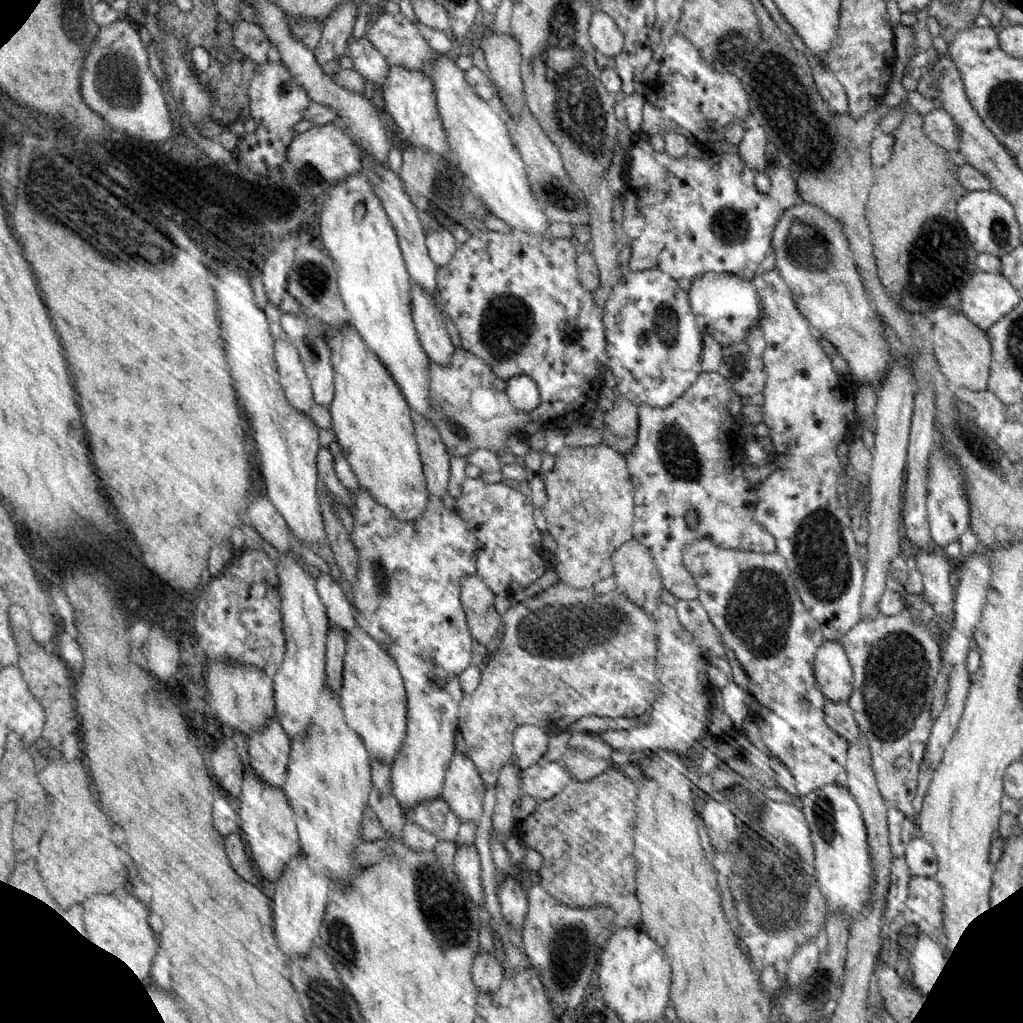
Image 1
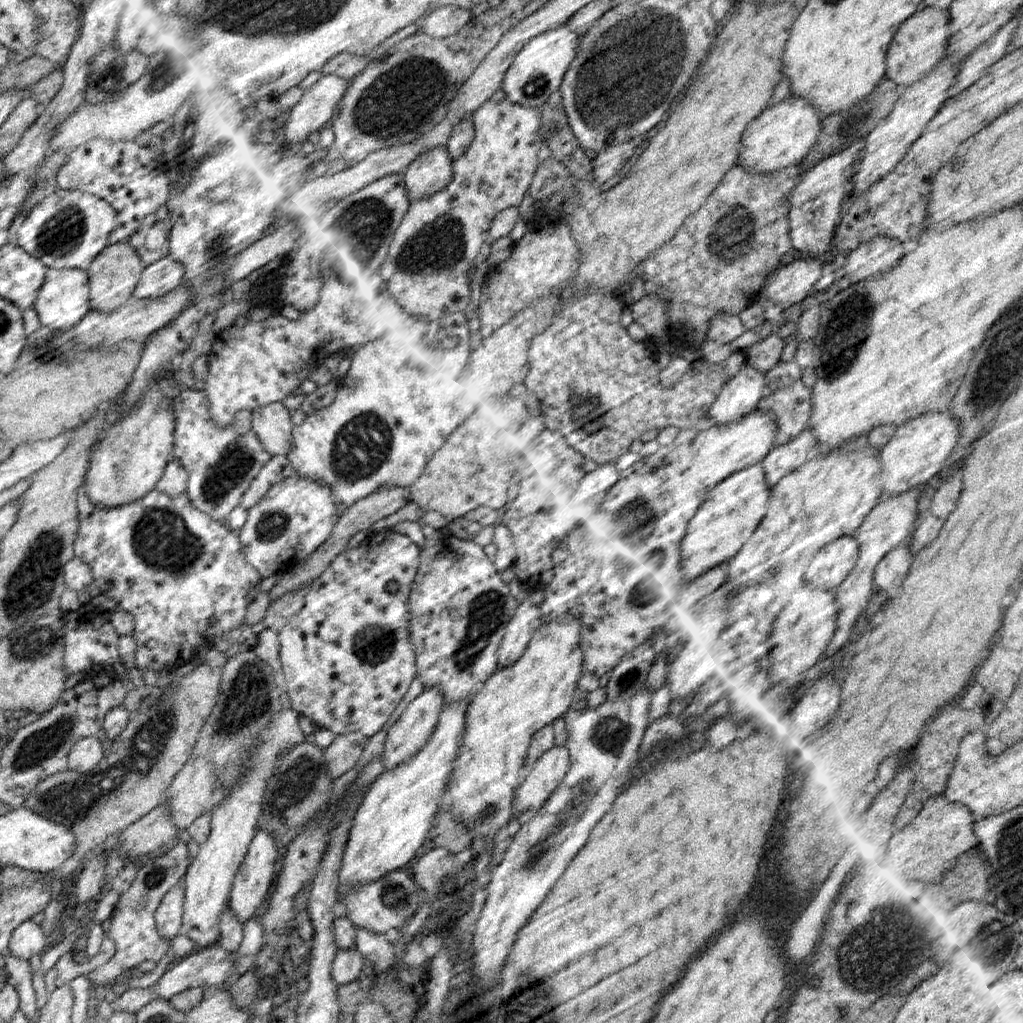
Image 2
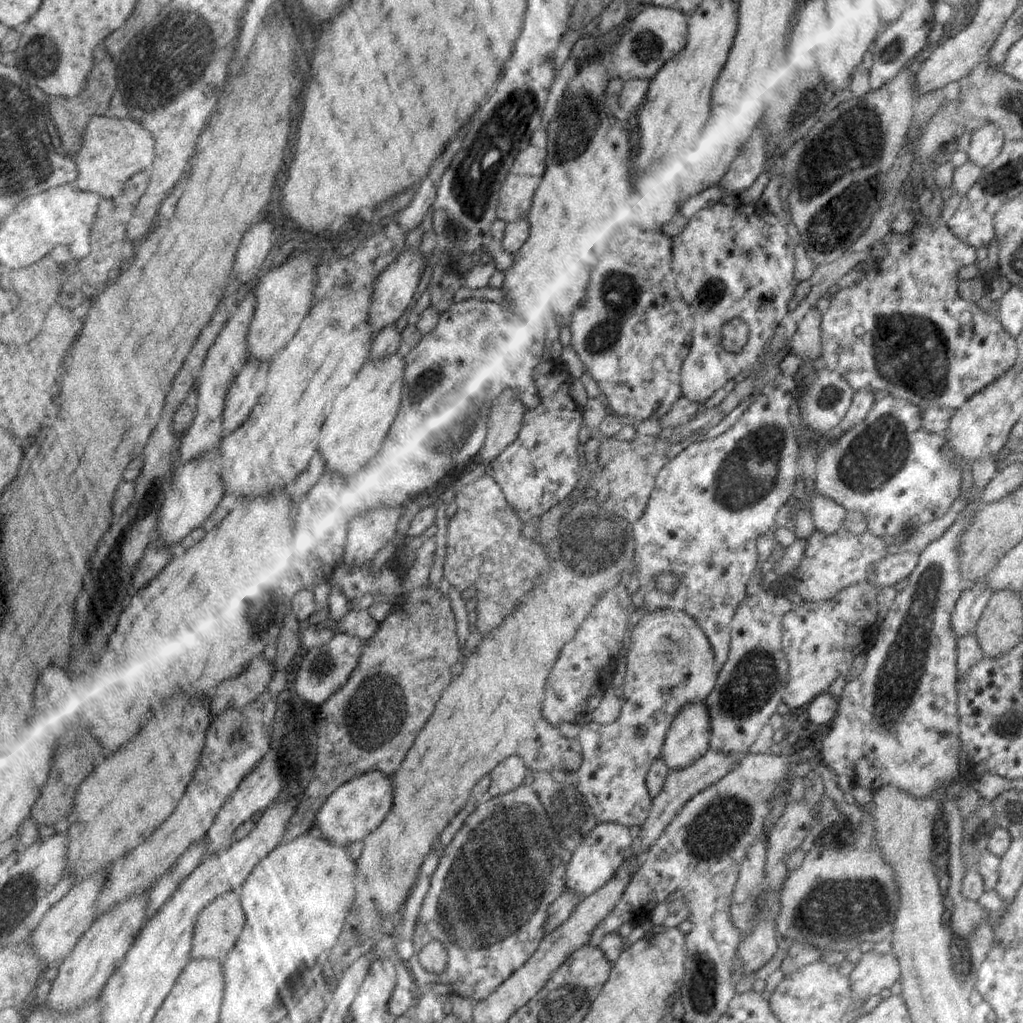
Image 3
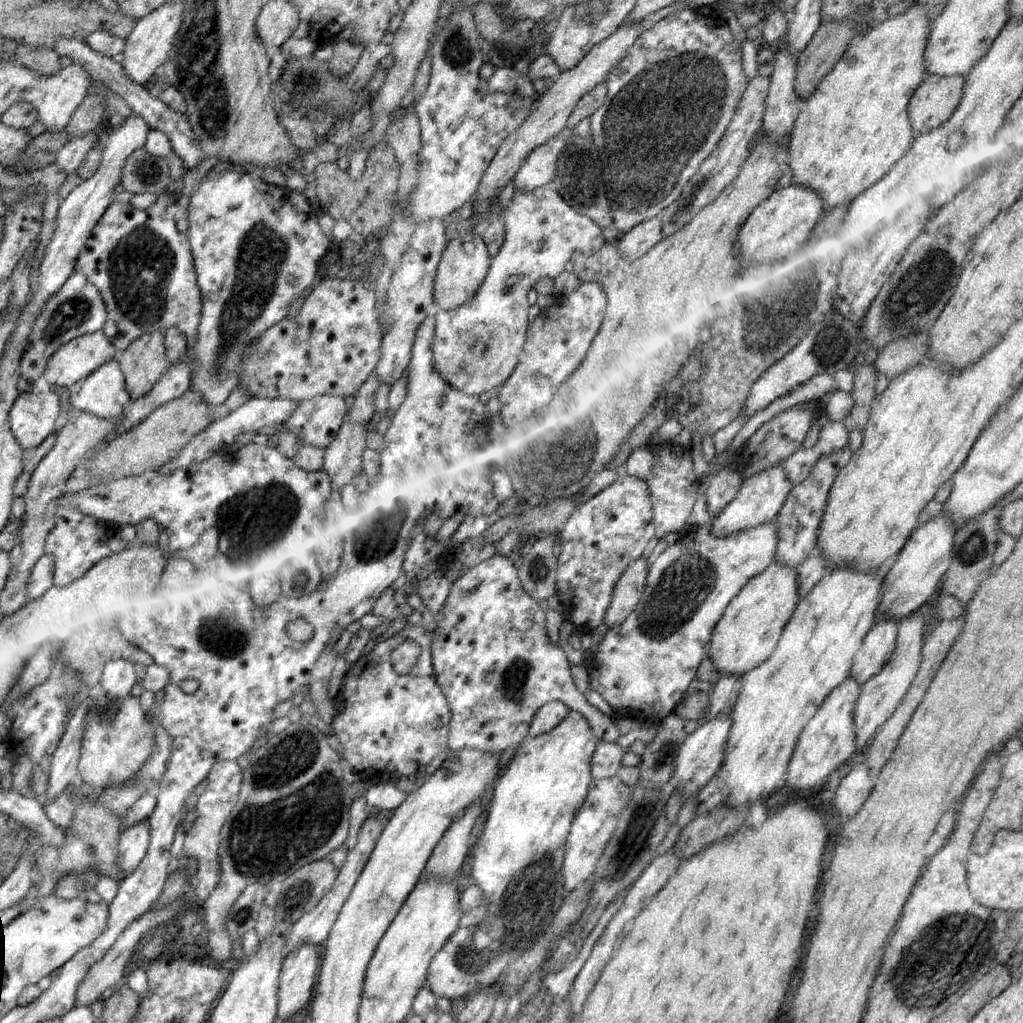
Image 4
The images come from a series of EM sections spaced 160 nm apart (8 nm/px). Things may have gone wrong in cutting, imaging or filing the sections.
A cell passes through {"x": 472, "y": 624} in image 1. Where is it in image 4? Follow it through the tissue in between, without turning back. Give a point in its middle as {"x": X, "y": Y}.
{"x": 629, "y": 591}

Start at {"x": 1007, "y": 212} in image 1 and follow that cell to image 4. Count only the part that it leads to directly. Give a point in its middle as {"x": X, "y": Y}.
{"x": 32, "y": 418}

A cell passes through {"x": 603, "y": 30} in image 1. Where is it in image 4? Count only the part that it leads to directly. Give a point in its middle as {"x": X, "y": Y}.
{"x": 133, "y": 843}

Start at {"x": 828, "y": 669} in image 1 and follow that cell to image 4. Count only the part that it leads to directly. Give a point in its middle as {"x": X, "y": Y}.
{"x": 464, "y": 264}

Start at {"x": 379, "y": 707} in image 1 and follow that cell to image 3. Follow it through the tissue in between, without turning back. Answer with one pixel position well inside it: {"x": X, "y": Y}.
{"x": 361, "y": 412}

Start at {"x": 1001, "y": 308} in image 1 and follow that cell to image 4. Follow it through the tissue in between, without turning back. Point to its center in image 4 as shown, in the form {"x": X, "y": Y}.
{"x": 103, "y": 393}

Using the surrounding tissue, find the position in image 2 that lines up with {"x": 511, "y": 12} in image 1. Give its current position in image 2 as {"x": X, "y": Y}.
{"x": 129, "y": 833}

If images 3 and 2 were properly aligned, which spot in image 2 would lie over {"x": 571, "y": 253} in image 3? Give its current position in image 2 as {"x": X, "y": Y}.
{"x": 500, "y": 711}

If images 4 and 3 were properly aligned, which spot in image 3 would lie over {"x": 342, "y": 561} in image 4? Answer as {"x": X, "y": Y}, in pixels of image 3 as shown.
{"x": 799, "y": 420}

